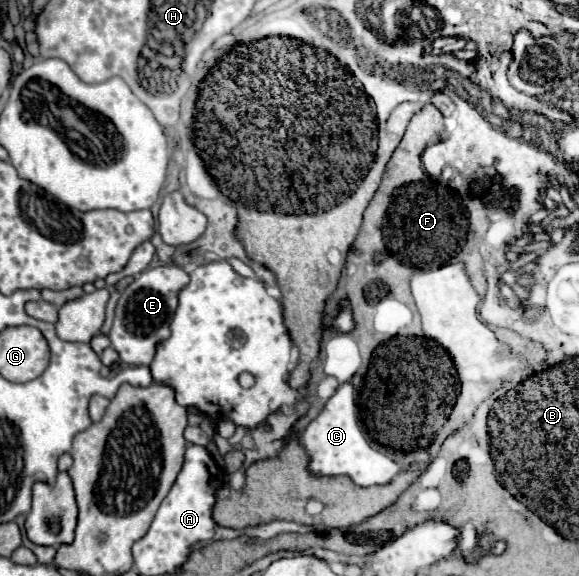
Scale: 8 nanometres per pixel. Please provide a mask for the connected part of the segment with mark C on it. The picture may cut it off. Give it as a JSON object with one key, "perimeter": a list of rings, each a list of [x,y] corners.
{"perimeter":[[[341,384],[337,392],[329,398],[323,412],[307,426],[307,430],[301,436],[301,444],[305,444],[305,452],[309,458],[307,470],[311,476],[349,476],[357,486],[369,488],[387,484],[393,480],[393,466],[395,466],[396,452],[381,450],[381,446],[375,446],[375,440],[371,438],[359,417],[356,404],[356,391],[351,384]]]}

